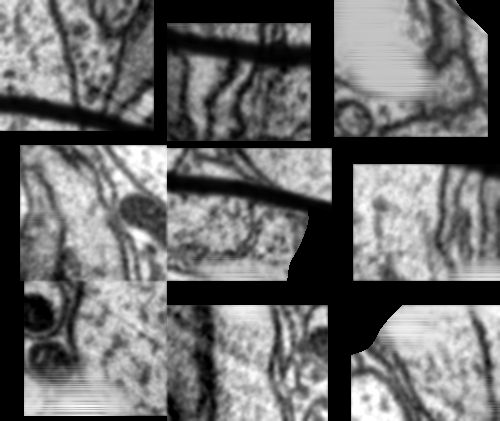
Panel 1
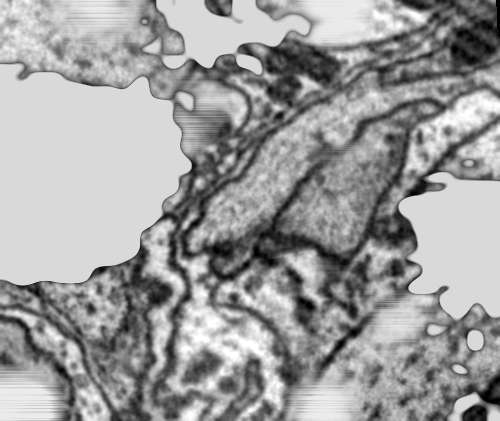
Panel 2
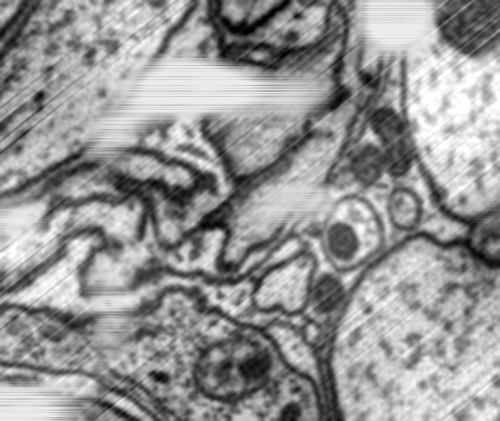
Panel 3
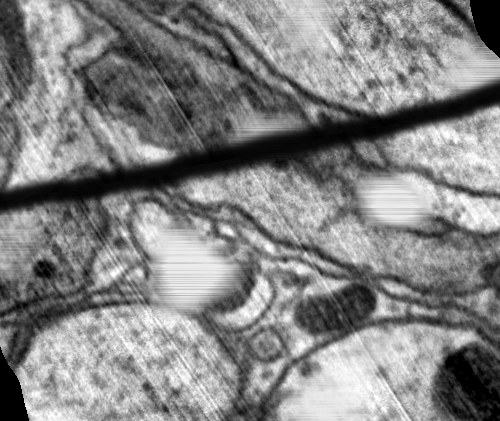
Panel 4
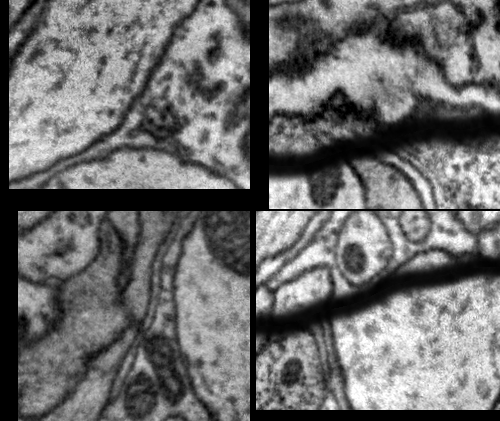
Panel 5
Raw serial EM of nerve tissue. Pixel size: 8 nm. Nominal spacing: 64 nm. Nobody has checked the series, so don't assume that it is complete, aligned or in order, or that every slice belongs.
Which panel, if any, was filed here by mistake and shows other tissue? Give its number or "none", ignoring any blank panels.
none

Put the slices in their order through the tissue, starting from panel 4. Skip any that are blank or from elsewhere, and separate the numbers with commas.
4, 1, 2, 3, 5

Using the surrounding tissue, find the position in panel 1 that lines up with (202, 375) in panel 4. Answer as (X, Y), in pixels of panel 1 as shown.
(116, 301)

